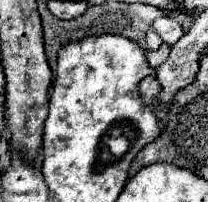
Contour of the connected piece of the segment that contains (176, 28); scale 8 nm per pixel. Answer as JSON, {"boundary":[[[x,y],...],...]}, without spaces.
{"boundary":[[[161,16],[161,18],[157,18],[151,24],[151,28],[155,28],[159,32],[159,36],[163,38],[163,42],[167,42],[169,46],[173,46],[185,34],[183,26],[173,16]]]}

